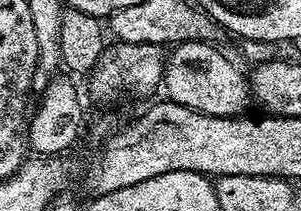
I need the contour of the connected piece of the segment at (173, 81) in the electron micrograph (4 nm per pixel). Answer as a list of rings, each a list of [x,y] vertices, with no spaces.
[[[186,40],[183,44],[174,45],[170,49],[163,69],[162,87],[167,87],[166,99],[177,102],[181,106],[189,106],[189,110],[197,110],[201,114],[209,114],[217,118],[226,116],[242,117],[247,112],[247,107],[252,107],[253,97],[248,77],[226,56],[215,49],[216,45],[201,40]]]

